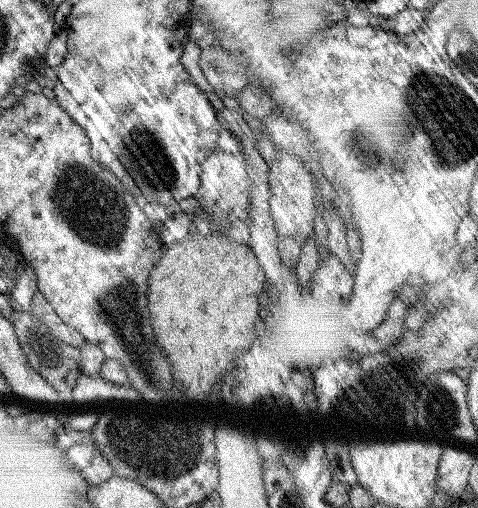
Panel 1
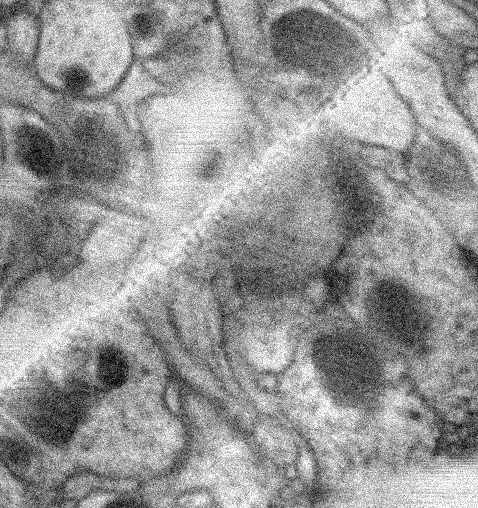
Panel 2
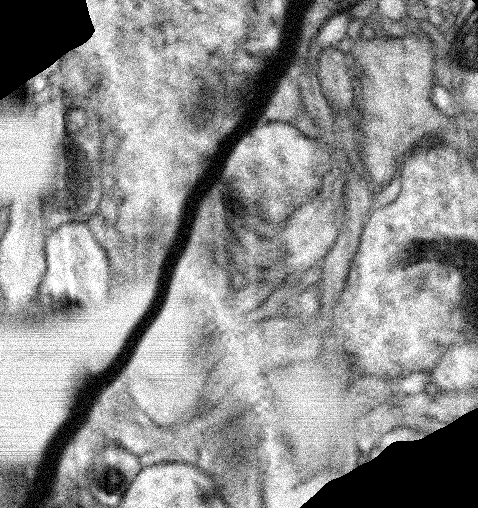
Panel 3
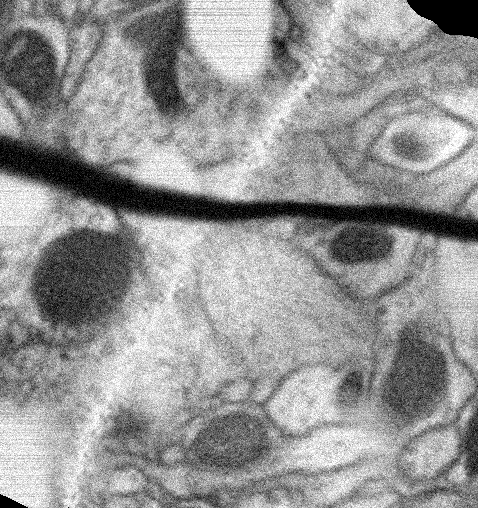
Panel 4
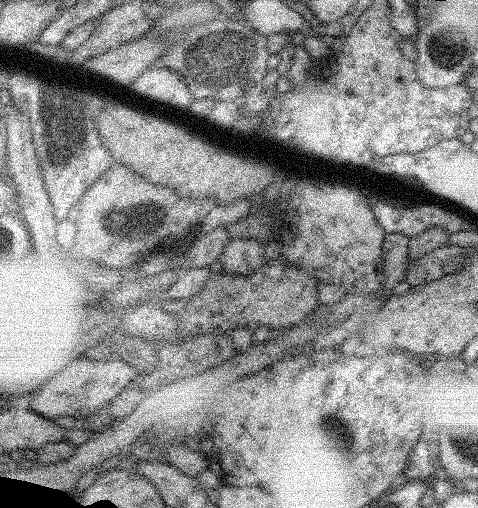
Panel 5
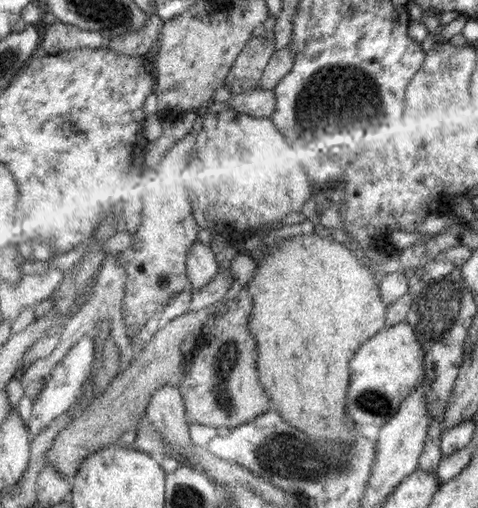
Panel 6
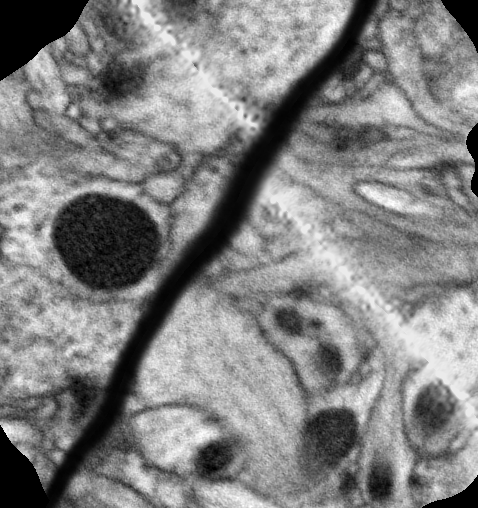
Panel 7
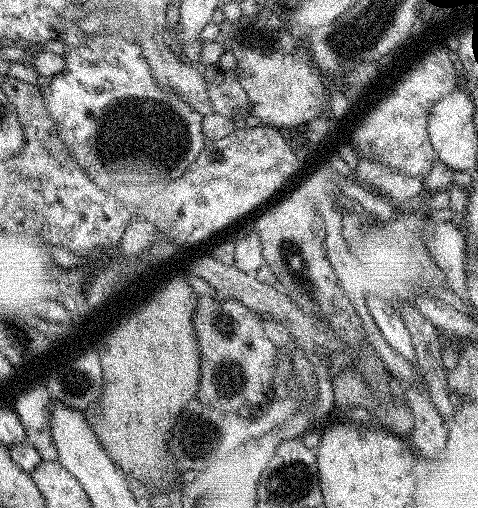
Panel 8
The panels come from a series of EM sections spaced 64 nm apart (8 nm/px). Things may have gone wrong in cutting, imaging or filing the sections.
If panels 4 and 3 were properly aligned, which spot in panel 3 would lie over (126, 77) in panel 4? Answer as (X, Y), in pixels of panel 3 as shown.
(464, 222)

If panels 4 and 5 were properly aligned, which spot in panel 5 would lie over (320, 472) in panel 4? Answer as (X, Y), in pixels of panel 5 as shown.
(128, 38)

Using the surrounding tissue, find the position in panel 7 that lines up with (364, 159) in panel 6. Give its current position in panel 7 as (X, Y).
(110, 305)

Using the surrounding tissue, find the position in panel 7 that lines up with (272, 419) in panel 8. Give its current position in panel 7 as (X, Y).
(380, 371)

